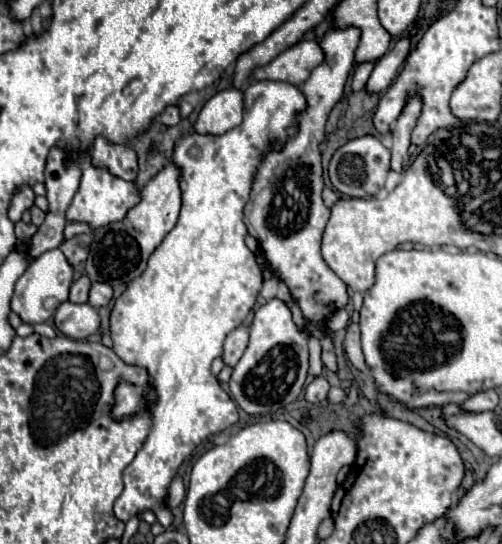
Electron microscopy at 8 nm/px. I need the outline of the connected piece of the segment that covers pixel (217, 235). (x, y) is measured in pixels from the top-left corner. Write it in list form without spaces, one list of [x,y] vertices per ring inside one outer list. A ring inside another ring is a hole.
[[[254,81],[244,89],[244,117],[238,127],[222,135],[188,133],[174,145],[172,163],[180,169],[182,189],[178,221],[148,259],[146,271],[116,299],[110,315],[112,349],[128,365],[146,367],[152,375],[152,387],[158,393],[158,403],[152,407],[152,429],[148,439],[136,453],[136,459],[124,469],[124,491],[114,505],[114,513],[120,521],[128,521],[132,515],[152,509],[158,521],[164,527],[170,527],[172,513],[164,505],[170,481],[184,457],[192,453],[204,437],[224,431],[238,421],[236,403],[220,389],[218,379],[210,373],[210,365],[214,357],[222,353],[224,337],[242,325],[262,287],[262,269],[256,263],[256,255],[244,243],[244,237],[248,235],[244,205],[248,203],[256,169],[268,151],[280,151],[284,143],[296,135],[298,115],[304,109],[306,97],[300,87],[284,81]]]

